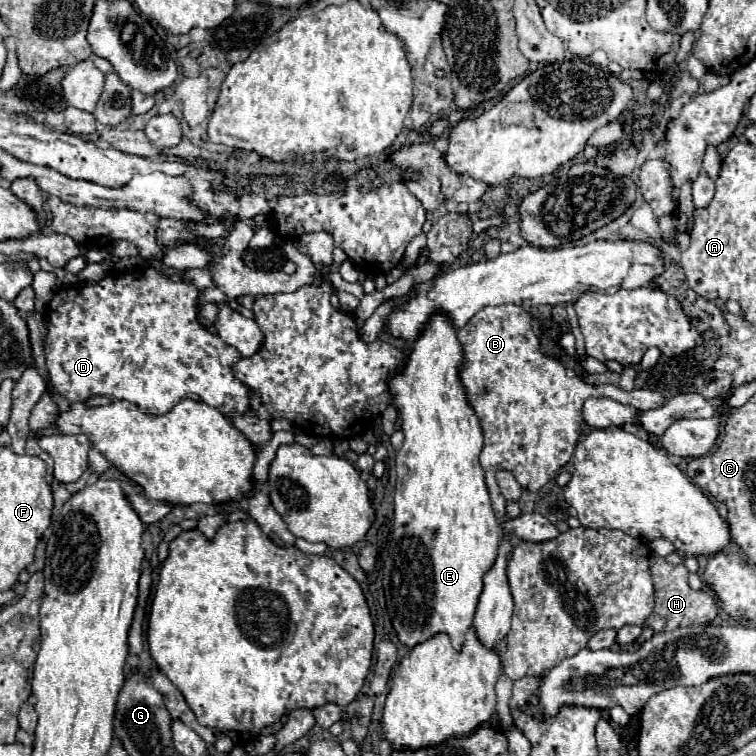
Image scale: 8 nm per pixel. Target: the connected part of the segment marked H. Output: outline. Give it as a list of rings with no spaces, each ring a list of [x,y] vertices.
[[[651,555],[649,561],[651,573],[653,573],[653,585],[655,585],[655,609],[647,617],[645,627],[651,627],[655,633],[661,631],[673,631],[683,625],[709,625],[717,617],[717,601],[707,591],[693,591],[687,583],[689,571],[685,565],[669,565],[665,557]]]

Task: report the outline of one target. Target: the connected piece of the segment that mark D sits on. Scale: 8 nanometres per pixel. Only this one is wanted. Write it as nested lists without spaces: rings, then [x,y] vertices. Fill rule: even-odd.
[[[153,267],[115,271],[97,283],[59,289],[49,301],[49,333],[45,341],[45,359],[53,389],[69,403],[107,395],[115,401],[127,399],[139,405],[141,411],[153,415],[171,411],[183,399],[207,403],[227,417],[251,413],[249,389],[231,373],[231,367],[241,359],[241,355],[197,321],[197,293],[199,289],[191,283],[171,281]]]

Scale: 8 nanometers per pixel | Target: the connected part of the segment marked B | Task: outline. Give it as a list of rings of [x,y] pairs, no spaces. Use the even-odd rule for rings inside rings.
[[[511,303],[481,309],[469,319],[465,327],[459,329],[459,341],[465,353],[461,381],[467,389],[469,403],[481,419],[485,435],[485,447],[481,453],[483,469],[511,471],[523,489],[539,491],[547,481],[557,477],[559,469],[571,459],[575,451],[583,425],[583,401],[595,395],[603,395],[603,387],[615,385],[593,387],[579,377],[567,377],[565,367],[557,359],[549,359],[539,351],[539,339],[531,331],[531,315],[523,307]]]

